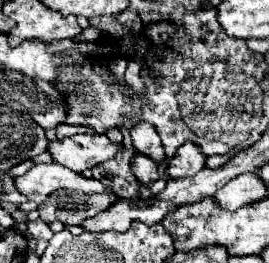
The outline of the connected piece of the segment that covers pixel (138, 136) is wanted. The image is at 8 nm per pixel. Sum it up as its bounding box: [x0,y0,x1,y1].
[130,120,164,162]

